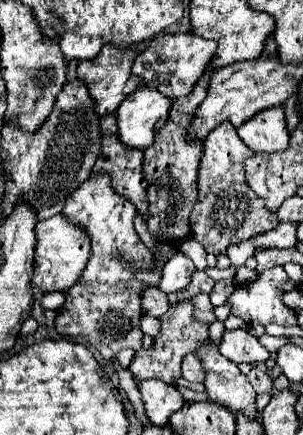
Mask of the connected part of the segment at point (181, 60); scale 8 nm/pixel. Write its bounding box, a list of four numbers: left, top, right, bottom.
[132,33,216,99]

